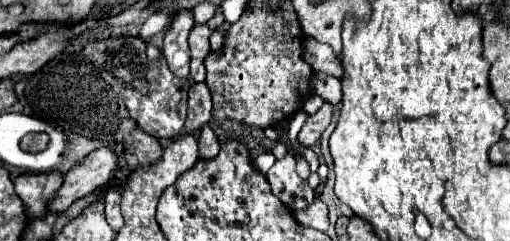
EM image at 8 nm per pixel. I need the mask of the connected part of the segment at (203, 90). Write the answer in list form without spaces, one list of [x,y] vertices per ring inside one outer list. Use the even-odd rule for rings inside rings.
[[[193,84],[188,92],[188,110],[184,125],[187,132],[199,132],[211,120],[211,92],[207,84]]]

